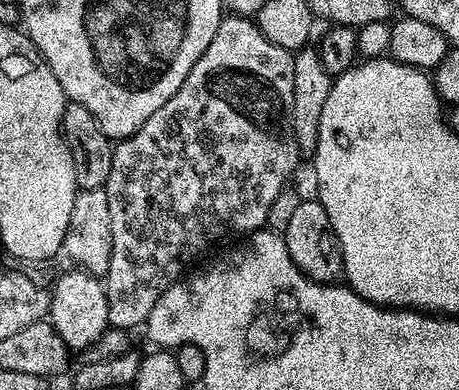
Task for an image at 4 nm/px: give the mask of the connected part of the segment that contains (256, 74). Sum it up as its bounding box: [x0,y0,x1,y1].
[104,16,300,330]

